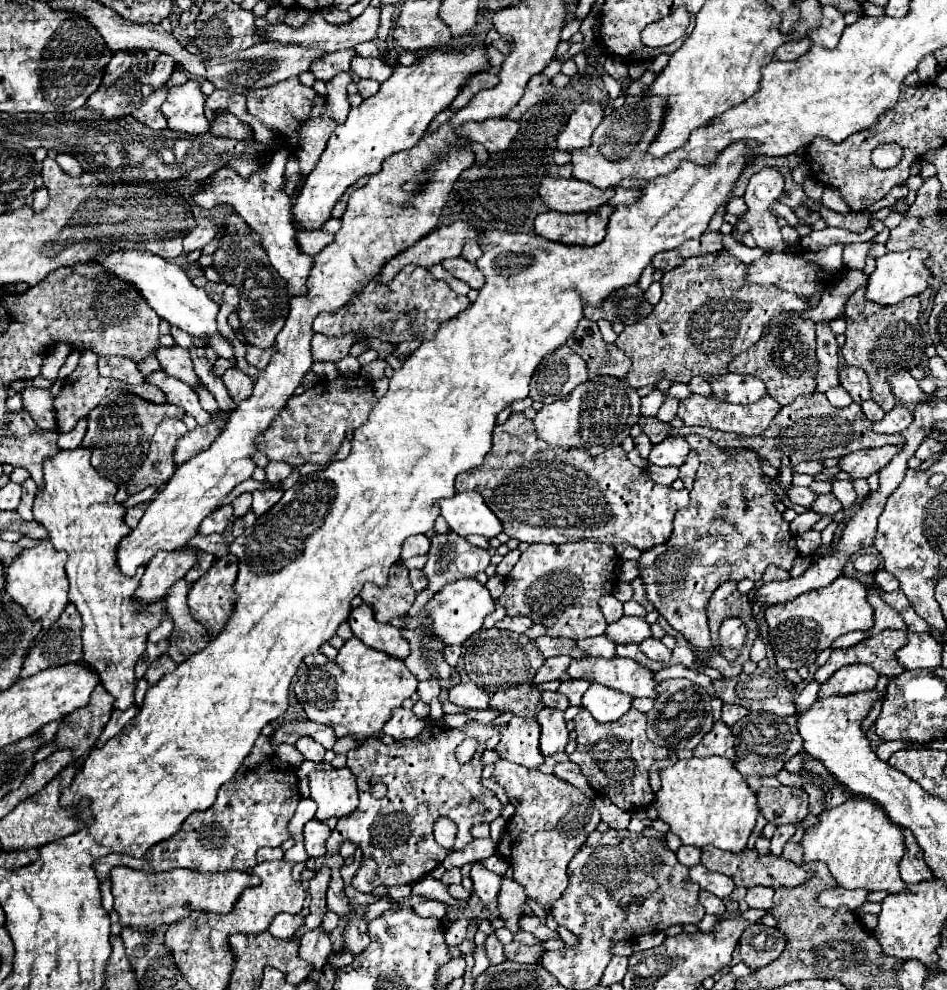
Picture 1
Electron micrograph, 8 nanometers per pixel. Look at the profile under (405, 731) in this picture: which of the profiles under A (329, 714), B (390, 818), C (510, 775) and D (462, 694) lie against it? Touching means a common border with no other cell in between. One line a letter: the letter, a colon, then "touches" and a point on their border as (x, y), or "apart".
A: touches (389, 717)
B: touches (411, 737)
C: apart
D: apart

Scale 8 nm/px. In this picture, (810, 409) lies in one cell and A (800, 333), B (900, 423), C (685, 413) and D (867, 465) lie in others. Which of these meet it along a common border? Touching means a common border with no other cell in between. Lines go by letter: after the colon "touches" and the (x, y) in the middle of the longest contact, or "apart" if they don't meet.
A: touches (799, 397)
B: touches (884, 433)
C: touches (735, 433)
D: touches (870, 448)

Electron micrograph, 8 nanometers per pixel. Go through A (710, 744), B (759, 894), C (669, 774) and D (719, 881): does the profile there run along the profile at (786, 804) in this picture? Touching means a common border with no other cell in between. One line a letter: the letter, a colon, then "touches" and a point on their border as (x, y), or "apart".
A: apart
B: apart
C: touches (756, 801)
D: apart

